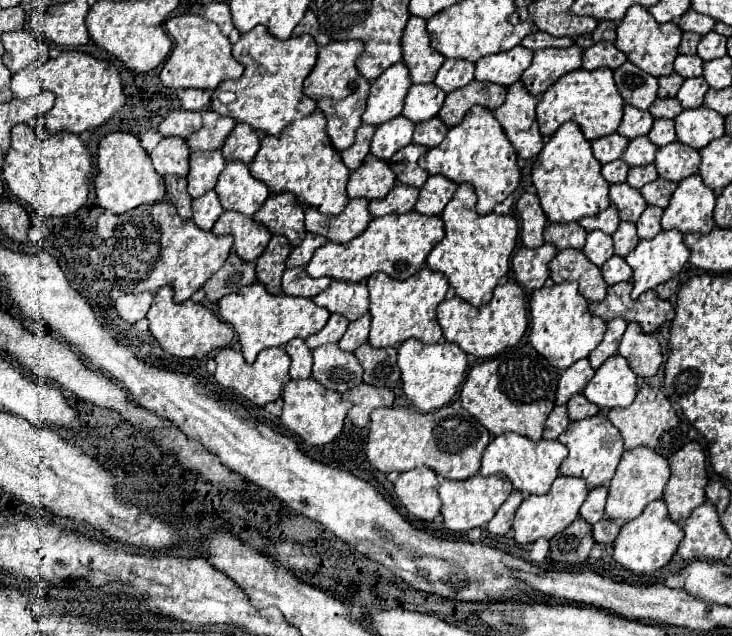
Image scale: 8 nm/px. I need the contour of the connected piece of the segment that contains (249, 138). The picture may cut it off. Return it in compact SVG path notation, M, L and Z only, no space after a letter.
M237 124L221 148L225 160L241 160L247 164L253 160L257 150L259 150L259 134L253 132L249 124Z

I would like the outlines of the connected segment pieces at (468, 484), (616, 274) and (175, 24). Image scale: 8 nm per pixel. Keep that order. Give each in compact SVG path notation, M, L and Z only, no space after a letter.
M471 476L467 480L443 480L439 486L439 498L443 502L441 514L445 528L453 532L467 532L475 526L487 526L487 522L495 516L497 508L505 502L505 498L511 494L513 486L505 476Z
M617 254L611 256L611 258L601 266L601 272L603 272L603 278L605 278L605 282L607 282L609 286L633 278L633 270L627 266L625 258L621 258L621 256L617 256Z
M195 14L173 16L165 22L167 34L173 38L173 50L167 58L159 78L167 88L203 88L213 90L223 80L239 78L243 74L243 66L231 54L231 42L221 34L217 24L203 20Z

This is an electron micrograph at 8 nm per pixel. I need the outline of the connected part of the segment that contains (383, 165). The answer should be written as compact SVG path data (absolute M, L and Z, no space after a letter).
M369 154L363 164L351 172L347 194L349 198L383 198L395 186L395 180L397 178L385 160L377 160L373 154Z

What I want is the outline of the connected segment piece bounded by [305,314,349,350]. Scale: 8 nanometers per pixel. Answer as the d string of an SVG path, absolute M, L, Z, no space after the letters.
M331 314L329 322L327 322L317 334L311 334L311 336L305 340L305 344L307 344L311 350L315 350L315 348L319 348L319 346L323 346L323 344L339 342L339 340L343 338L347 326L349 326L349 320L345 320L341 314Z

